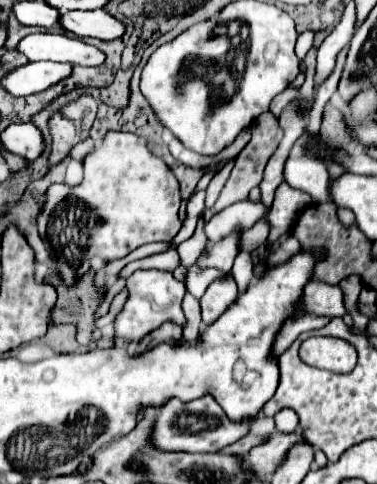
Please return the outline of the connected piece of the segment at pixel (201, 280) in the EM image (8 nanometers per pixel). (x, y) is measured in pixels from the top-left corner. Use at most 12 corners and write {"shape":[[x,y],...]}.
{"shape":[[215,269],[187,271],[187,291],[201,299],[209,283],[225,275]]}

